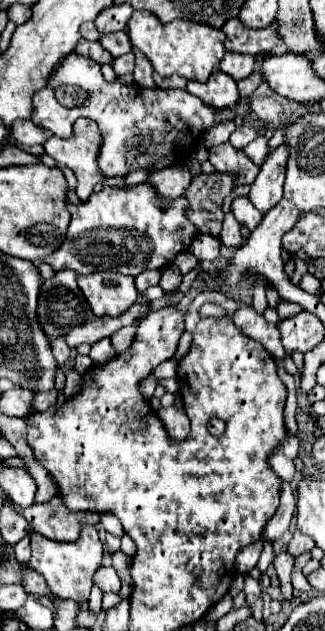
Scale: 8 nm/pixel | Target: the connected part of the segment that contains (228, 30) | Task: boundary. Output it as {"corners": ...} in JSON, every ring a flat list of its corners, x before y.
{"corners":[[231,18,229,22,225,22,221,30,227,34,225,40,227,52,241,52,241,54,255,56,255,54,269,52,271,48,281,44,277,30,273,30,273,26,267,26,263,30,251,30,245,28,237,18]]}

